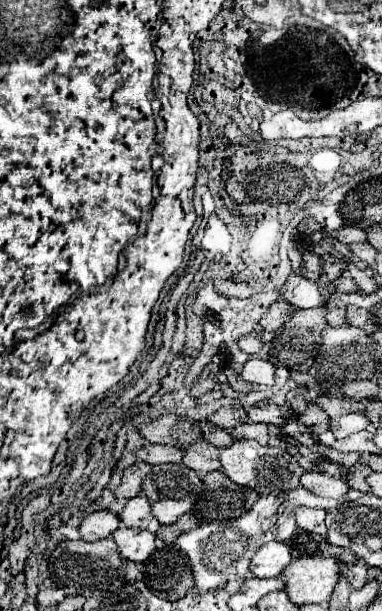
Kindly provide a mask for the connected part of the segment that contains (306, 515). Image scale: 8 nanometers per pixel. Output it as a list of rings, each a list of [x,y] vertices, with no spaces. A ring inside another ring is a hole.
[[[298,506],[296,508],[296,524],[302,530],[312,532],[312,534],[326,536],[324,516],[326,516],[326,510],[314,510],[314,508],[306,508],[306,506]]]

